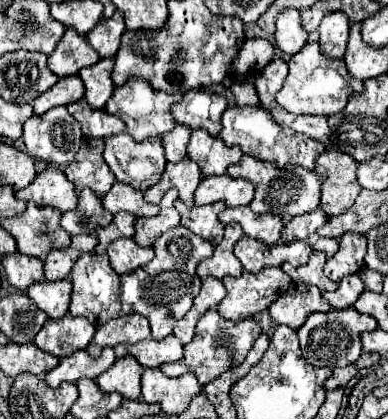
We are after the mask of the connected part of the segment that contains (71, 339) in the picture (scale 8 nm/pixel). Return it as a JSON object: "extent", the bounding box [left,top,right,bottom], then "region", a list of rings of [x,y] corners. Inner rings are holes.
{"extent":[34,315,96,359],"region":[[[64,315],[62,319],[48,319],[34,337],[34,343],[42,351],[62,359],[74,351],[86,349],[94,333],[96,327],[86,317]]]}

